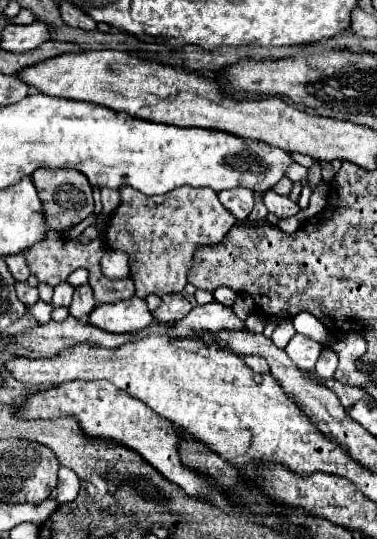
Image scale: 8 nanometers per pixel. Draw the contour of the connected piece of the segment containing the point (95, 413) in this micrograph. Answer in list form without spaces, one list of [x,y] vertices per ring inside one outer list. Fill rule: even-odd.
[[[80,380],[78,382],[68,382],[66,386],[56,386],[46,392],[36,392],[32,398],[28,398],[22,406],[22,416],[26,418],[58,418],[58,416],[74,416],[82,432],[86,432],[88,438],[102,438],[102,440],[112,440],[118,444],[128,446],[130,450],[138,452],[142,458],[148,460],[162,476],[168,480],[174,480],[174,484],[182,486],[190,496],[198,496],[198,492],[206,492],[210,484],[206,480],[198,480],[194,472],[188,468],[182,468],[182,462],[178,460],[178,452],[174,452],[174,428],[168,420],[162,420],[158,414],[150,412],[142,402],[134,400],[132,396],[126,396],[124,392],[118,392],[114,386],[104,388],[104,382],[88,382],[84,390],[84,398],[80,396]],[[100,390],[100,392],[98,392]],[[170,426],[170,428],[168,428]]]

